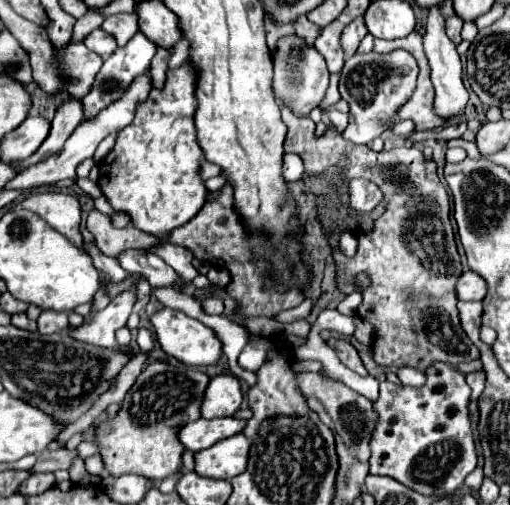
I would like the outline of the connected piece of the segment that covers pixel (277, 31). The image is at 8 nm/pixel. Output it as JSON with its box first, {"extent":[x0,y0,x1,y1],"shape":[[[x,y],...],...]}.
{"extent":[265,20,295,54],"shape":[[[265,20],[265,30],[267,30],[267,44],[269,44],[269,50],[271,54],[275,54],[275,46],[279,42],[279,38],[285,38],[285,36],[293,36],[295,34],[295,28],[293,26],[271,26],[269,20]]]}

